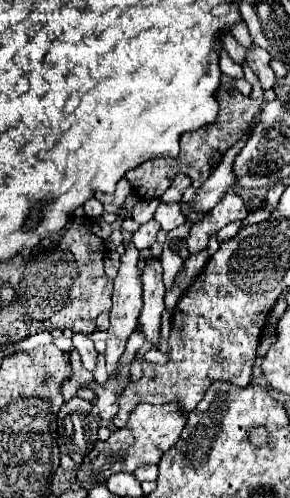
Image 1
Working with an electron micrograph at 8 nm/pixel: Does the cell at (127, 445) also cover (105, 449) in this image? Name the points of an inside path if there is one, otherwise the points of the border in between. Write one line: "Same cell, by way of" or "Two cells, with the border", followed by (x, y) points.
Same cell, by way of (118, 453)

